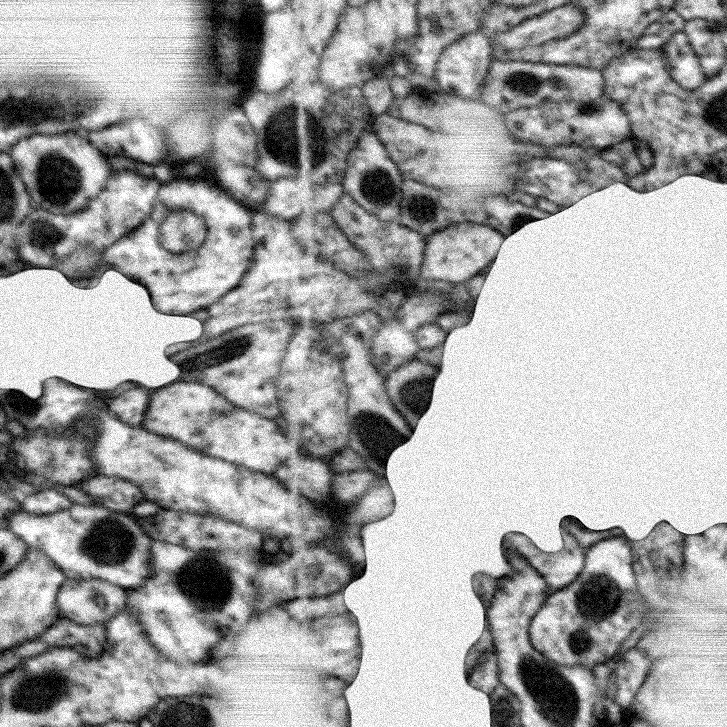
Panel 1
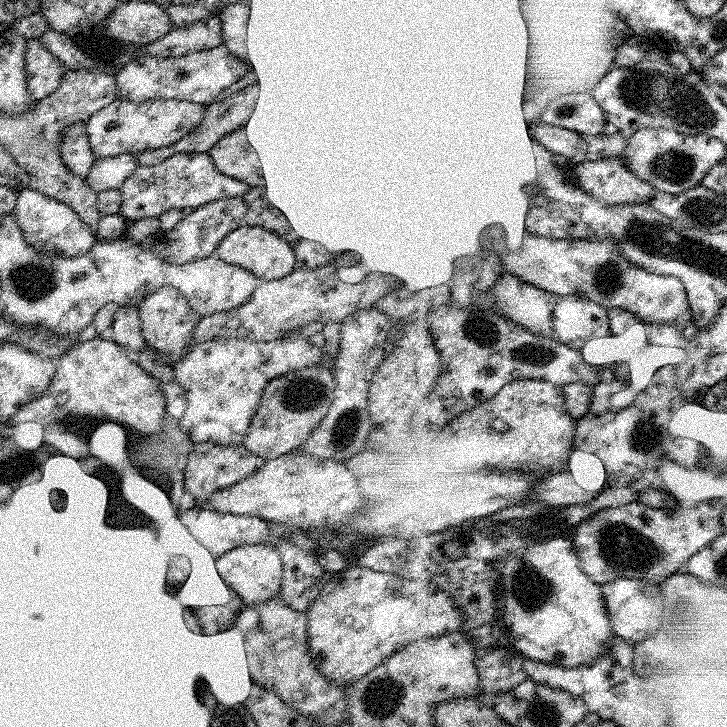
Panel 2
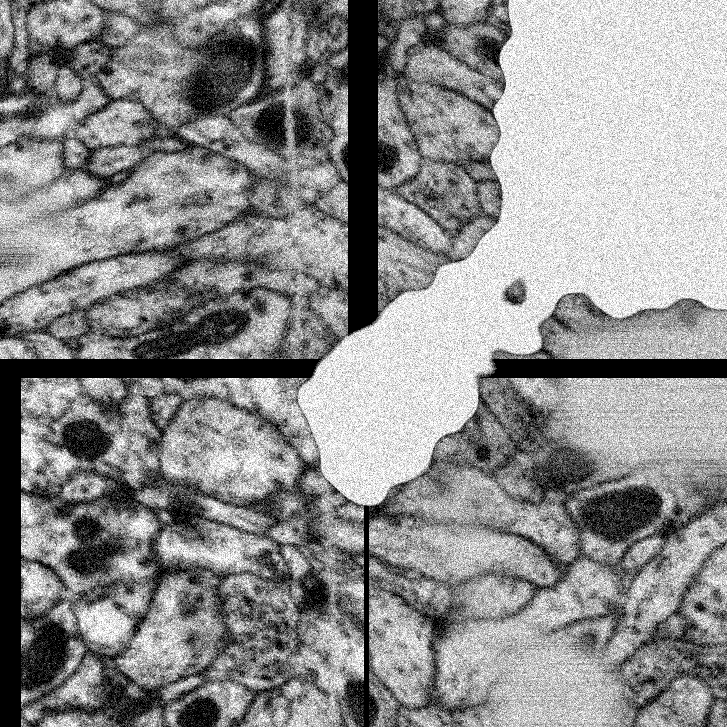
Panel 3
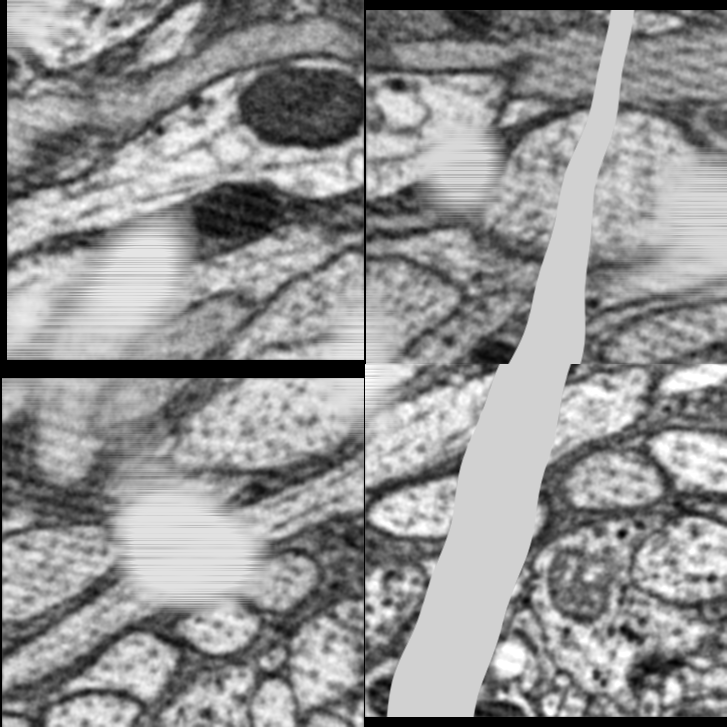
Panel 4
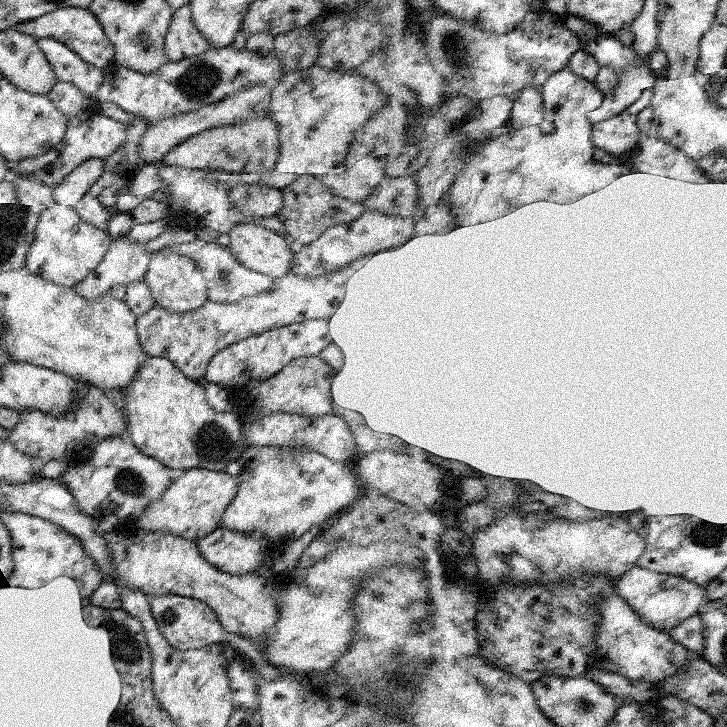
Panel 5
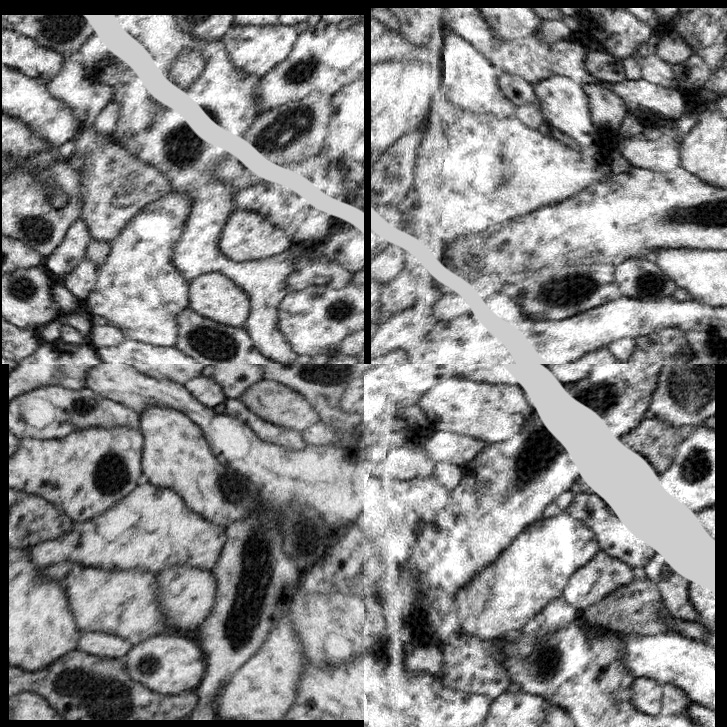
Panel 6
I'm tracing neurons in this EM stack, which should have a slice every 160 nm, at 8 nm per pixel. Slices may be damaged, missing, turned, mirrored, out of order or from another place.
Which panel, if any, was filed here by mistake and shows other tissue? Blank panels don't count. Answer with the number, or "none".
4

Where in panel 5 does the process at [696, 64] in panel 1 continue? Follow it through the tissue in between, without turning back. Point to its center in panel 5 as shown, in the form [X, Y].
[15, 55]

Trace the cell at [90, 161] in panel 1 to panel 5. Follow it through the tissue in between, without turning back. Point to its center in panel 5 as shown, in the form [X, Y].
[682, 115]

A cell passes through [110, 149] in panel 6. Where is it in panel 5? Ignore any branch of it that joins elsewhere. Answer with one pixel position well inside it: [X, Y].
[120, 168]

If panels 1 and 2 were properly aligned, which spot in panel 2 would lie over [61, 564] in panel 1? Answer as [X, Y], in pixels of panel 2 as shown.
[655, 570]

